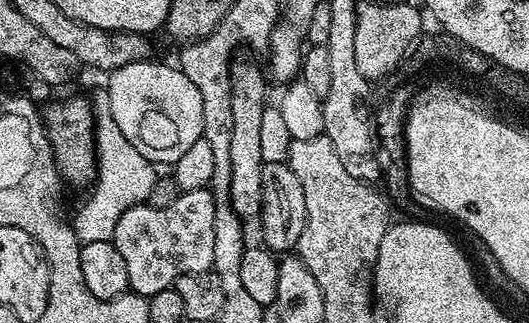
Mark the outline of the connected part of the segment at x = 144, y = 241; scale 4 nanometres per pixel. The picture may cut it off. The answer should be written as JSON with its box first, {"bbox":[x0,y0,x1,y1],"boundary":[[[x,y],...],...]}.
{"bbox":[113,188,216,299],"boundary":[[[209,188],[179,192],[175,202],[165,208],[143,203],[124,211],[113,242],[128,263],[129,292],[148,299],[171,288],[180,275],[207,272],[214,264],[215,227],[216,207]]]}

